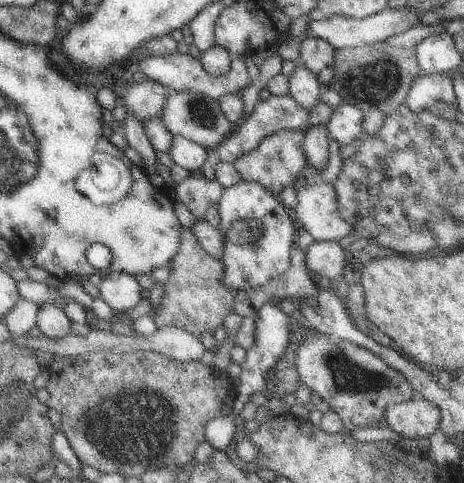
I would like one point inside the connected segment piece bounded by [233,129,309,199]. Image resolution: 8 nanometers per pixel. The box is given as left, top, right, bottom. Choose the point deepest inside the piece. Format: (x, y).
(279, 160)

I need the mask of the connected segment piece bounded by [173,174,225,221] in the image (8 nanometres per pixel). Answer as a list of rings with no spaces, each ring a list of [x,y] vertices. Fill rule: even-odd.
[[[192,174],[173,189],[176,198],[194,214],[196,221],[202,220],[212,205],[217,205],[225,188],[217,179],[207,179],[202,174]]]

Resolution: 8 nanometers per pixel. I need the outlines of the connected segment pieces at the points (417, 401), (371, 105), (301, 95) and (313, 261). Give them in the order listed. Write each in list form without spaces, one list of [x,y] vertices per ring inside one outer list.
[[[414,398],[388,406],[385,412],[388,426],[403,438],[420,439],[432,436],[442,421],[441,408],[428,399]]]
[[[383,42],[339,49],[334,66],[336,74],[328,87],[338,92],[344,105],[362,106],[365,111],[376,109],[388,115],[393,115],[405,104],[412,83],[424,74],[418,64],[415,47],[392,47]]]
[[[300,64],[296,66],[289,77],[289,94],[292,95],[301,107],[308,109],[317,105],[321,95],[320,83],[317,74]]]
[[[314,241],[305,252],[310,272],[326,276],[334,283],[342,279],[345,258],[345,250],[338,241]]]

